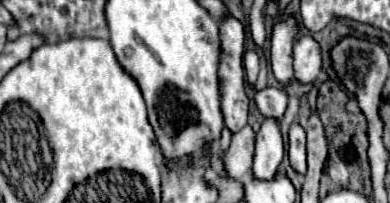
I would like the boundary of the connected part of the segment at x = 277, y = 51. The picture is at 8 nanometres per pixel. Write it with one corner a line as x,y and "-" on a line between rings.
290,17
290,19
282,19
280,23
276,23
272,29
272,35
270,35
270,39
272,39
270,69
282,87
288,87
290,83
294,83
292,43
294,43
296,29
298,29
296,21

